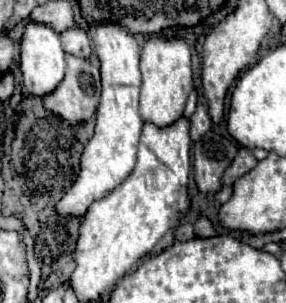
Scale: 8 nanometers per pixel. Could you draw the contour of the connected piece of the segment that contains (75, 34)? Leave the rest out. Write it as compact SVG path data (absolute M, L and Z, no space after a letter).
M79 25L69 27L67 31L63 31L61 33L61 43L63 43L63 49L71 55L77 55L77 57L83 57L83 59L89 59L89 55L91 55L89 35Z

